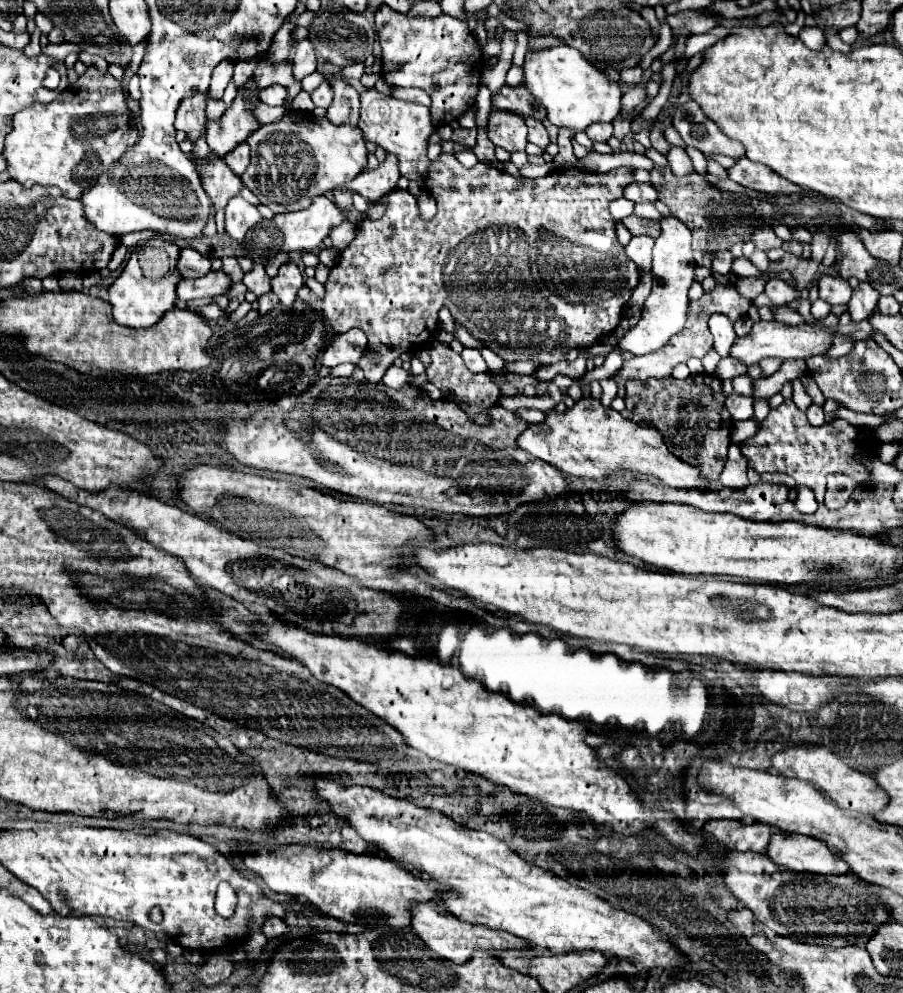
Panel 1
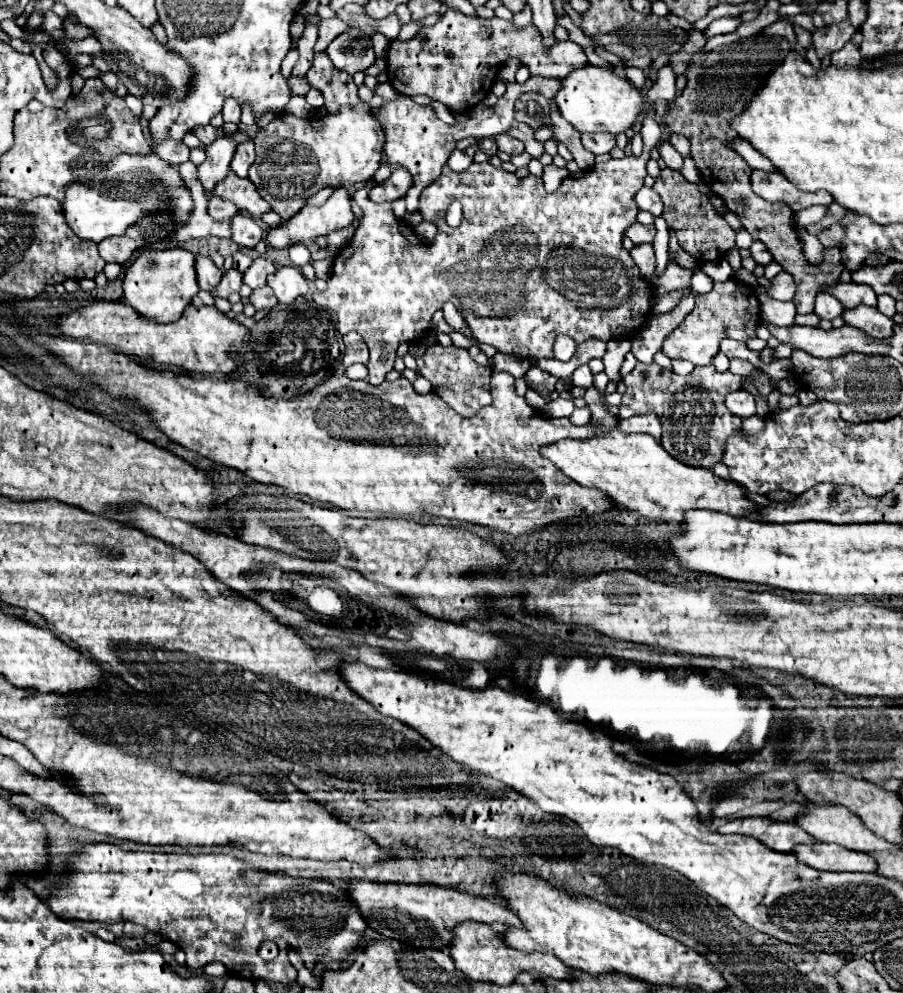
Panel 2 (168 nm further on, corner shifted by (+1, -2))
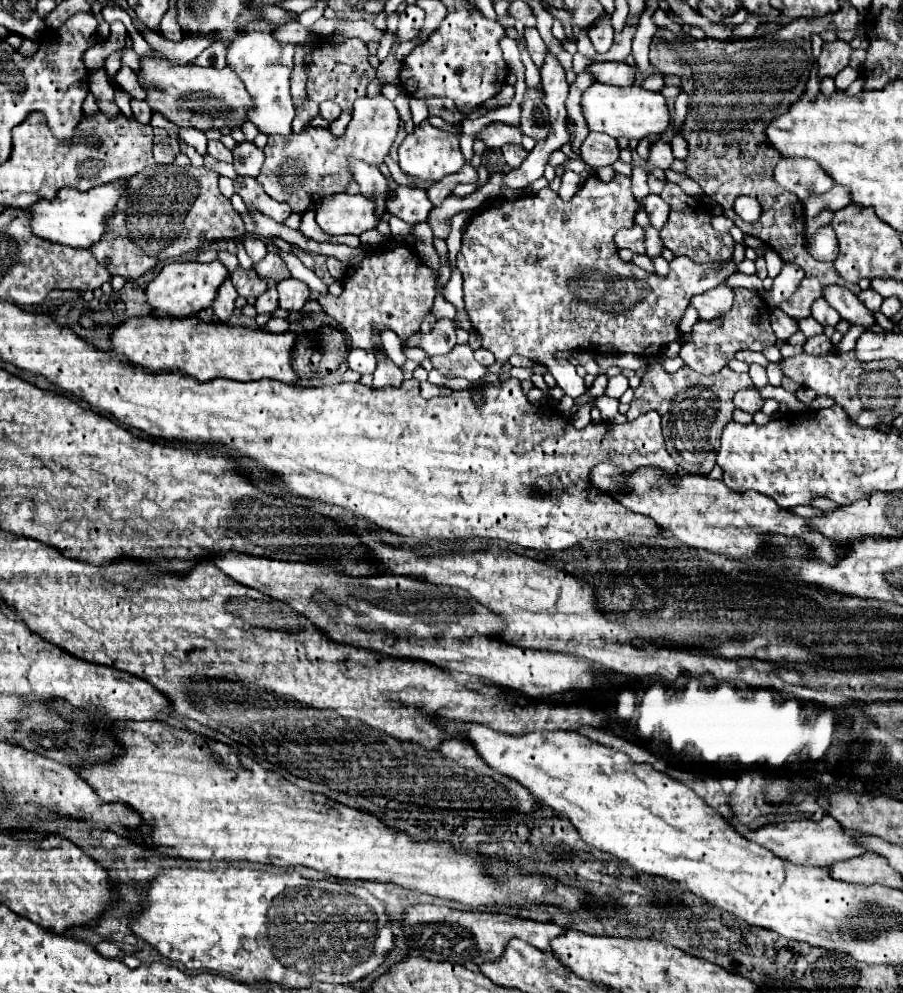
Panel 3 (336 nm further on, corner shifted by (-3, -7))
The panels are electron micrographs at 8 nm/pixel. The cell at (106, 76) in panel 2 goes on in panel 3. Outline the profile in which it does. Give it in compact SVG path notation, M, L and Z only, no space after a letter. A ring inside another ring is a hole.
M133 99L133 101L131 101L131 107L133 107L135 119L137 119L139 123L149 123L149 121L151 121L153 111L149 109L149 105L147 105L145 101L137 101L137 99Z

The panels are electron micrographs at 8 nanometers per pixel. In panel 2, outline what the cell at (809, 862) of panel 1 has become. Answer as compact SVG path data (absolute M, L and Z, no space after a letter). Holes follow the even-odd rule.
M799 844L793 854L799 862L827 872L875 872L875 860L867 854L841 848L839 844Z

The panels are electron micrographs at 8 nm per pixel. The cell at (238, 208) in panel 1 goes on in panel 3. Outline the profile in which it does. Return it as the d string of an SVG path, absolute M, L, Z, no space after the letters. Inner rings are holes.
M247 235L247 237L245 237L245 241L243 241L243 245L245 245L245 251L247 251L247 255L251 257L251 261L253 261L253 263L259 263L259 261L267 255L265 241L263 241L263 239L259 239L259 237Z

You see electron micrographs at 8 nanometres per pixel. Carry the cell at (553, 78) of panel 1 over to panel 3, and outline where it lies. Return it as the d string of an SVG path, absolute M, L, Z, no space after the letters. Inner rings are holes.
M593 83L583 93L583 113L585 113L587 125L591 131L601 131L615 139L619 139L619 137L627 137L627 139L655 137L655 135L665 133L665 129L671 121L667 99L661 93L645 91L639 85L615 87L615 85L605 85L605 83Z

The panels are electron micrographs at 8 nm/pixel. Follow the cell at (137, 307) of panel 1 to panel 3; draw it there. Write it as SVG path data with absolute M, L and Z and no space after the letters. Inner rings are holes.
M189 261L189 263L167 263L161 273L149 283L147 287L147 301L155 311L165 311L165 313L157 313L157 315L169 315L169 317L189 317L195 315L201 309L207 309L213 305L219 287L229 279L229 271L225 269L225 265L221 261L213 261L213 263L197 263L197 261Z

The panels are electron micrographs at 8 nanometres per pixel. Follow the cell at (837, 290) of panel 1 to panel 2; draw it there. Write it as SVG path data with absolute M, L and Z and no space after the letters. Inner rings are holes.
M819 292L817 294L817 300L815 300L815 314L819 318L827 318L827 320L833 320L837 316L841 316L845 312L845 306L831 294L827 292Z

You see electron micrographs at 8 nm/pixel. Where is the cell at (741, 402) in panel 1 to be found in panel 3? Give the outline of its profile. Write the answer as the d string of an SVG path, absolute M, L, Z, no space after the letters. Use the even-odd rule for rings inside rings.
M743 389L735 395L735 407L747 413L755 413L755 411L761 411L763 399L757 389Z

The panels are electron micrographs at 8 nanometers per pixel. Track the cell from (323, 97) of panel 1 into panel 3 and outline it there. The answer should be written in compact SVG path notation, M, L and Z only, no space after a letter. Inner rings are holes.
M323 101L321 103L321 117L323 119L335 121L335 119L339 119L339 115L341 115L341 109L333 101Z

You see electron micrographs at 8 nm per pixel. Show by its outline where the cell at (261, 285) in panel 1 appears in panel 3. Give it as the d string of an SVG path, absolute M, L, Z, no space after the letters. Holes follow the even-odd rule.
M267 253L265 259L255 263L255 269L269 283L279 283L279 281L291 277L291 273L289 273L287 265L283 263L283 259L279 255L275 255L275 253Z

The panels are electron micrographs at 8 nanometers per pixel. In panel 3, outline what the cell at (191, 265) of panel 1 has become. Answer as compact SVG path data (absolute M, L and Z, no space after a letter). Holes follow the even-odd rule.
M227 279L221 289L219 289L219 295L213 303L213 311L217 315L217 319L221 323L229 323L229 319L233 319L233 309L235 309L235 299L237 299L237 291L233 287L233 283Z

